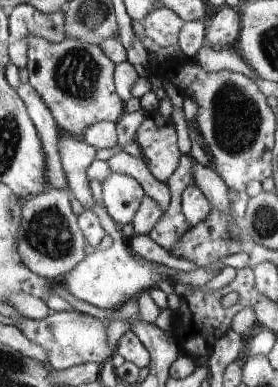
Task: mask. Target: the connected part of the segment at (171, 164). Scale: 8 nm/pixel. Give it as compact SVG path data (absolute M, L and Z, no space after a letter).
M156 110L148 112L147 119L138 129L136 142L152 174L167 183L184 156L178 148L178 134L170 116L164 117Z

